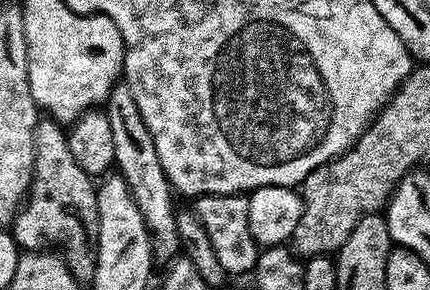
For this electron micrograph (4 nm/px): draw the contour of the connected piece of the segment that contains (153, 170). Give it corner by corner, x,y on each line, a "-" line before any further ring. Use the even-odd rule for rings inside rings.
125,84
112,88
112,92
105,100
104,109
108,116
108,124
112,124
114,166
120,177
128,184
132,200
136,200
136,208
140,208
140,216
144,216
144,224
153,235
152,249
155,259
162,264
169,263
180,250
176,228
178,216
176,205
174,206
176,191
170,185
168,176
160,164
160,156
156,156
152,132
148,132
148,124
144,124
144,116
140,116
140,108
136,108
136,99

